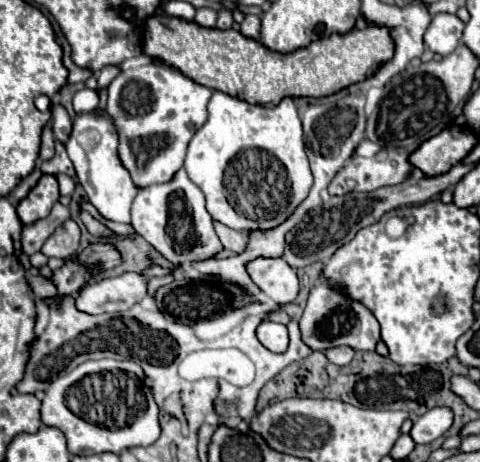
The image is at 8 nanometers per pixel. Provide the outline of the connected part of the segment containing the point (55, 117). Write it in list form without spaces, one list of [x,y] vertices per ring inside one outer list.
[[[52,106],[52,130],[54,130],[54,136],[62,144],[68,142],[70,130],[72,130],[72,120],[70,120],[70,116],[66,114],[66,110],[62,106]]]

